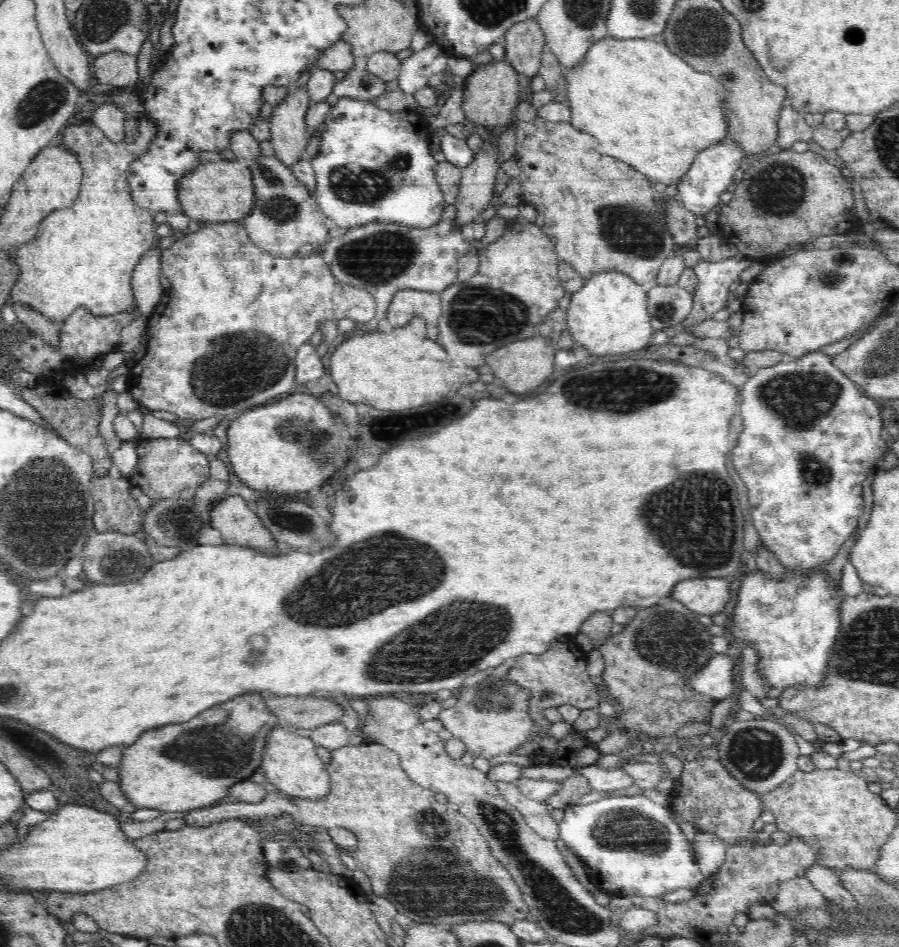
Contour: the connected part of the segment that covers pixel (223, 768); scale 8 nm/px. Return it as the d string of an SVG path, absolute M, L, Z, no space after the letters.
M244 694L226 704L214 706L202 716L196 716L184 724L170 724L150 732L144 732L142 738L128 746L117 768L119 787L130 804L138 808L155 808L160 812L188 812L192 809L207 807L218 803L229 794L230 787L245 781L254 772L260 771L262 753L266 746L266 737L279 725L278 716L260 702L260 694Z

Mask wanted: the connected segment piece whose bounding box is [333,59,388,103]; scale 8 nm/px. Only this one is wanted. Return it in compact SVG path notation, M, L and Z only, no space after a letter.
M358 59L354 62L352 68L345 71L343 80L334 85L334 94L339 97L355 98L371 103L376 98L384 96L388 92L386 81L370 73L366 66L366 59Z

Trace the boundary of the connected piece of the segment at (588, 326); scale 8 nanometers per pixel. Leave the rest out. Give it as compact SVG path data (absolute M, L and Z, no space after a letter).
M602 271L590 275L575 293L570 294L571 301L566 309L573 339L596 356L643 350L655 333L647 309L647 291L647 286L634 282L622 272Z

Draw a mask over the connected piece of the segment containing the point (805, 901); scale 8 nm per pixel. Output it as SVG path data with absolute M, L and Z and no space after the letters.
M804 876L780 883L778 893L770 905L776 913L790 919L796 919L805 907L824 907L826 902L823 894Z

